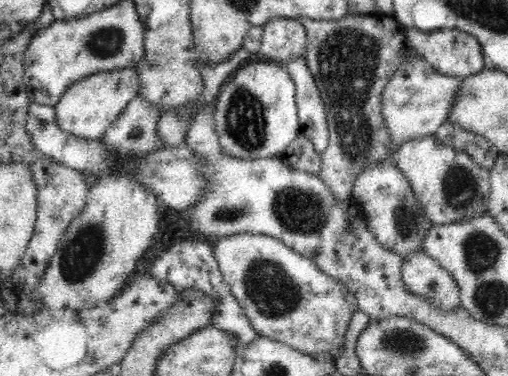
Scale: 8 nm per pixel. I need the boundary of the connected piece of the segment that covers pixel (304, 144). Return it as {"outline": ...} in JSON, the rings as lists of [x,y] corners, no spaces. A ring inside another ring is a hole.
{"outline":[[[300,134],[279,157],[285,165],[316,175],[323,164],[322,156],[315,151],[311,139],[303,134]]]}

